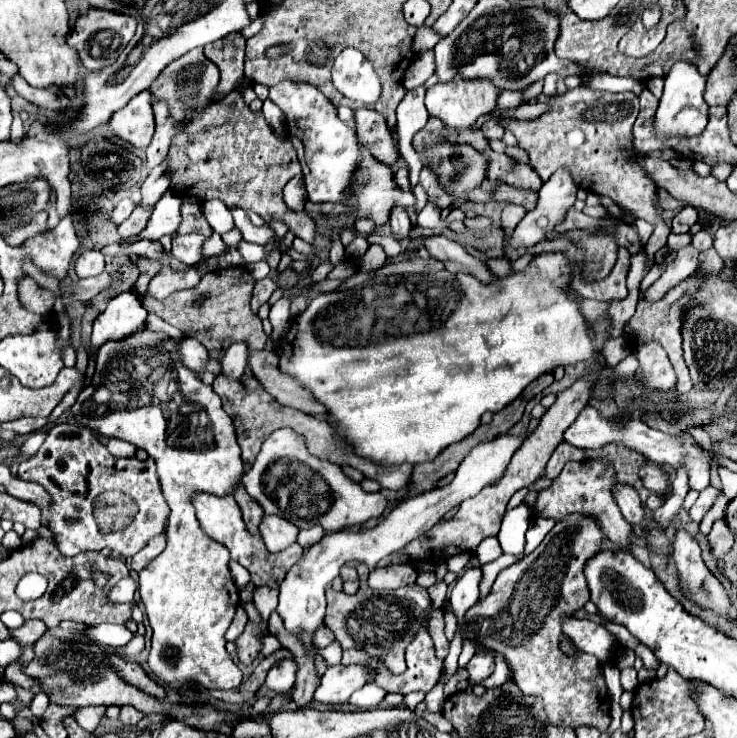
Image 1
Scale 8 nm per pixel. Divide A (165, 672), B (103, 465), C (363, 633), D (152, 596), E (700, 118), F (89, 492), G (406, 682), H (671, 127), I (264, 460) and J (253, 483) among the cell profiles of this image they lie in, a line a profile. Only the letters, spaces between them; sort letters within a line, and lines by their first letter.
A D
B F
C
E H
G
I J

